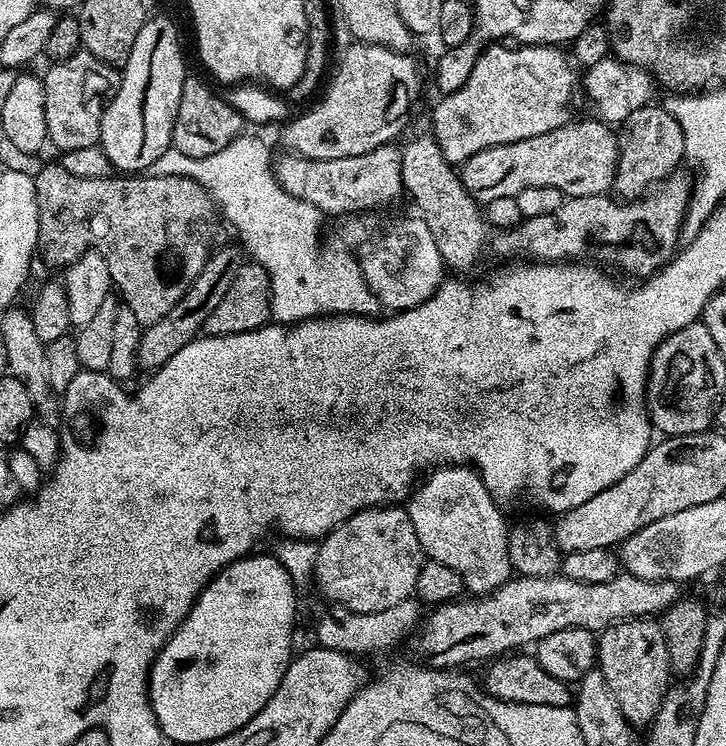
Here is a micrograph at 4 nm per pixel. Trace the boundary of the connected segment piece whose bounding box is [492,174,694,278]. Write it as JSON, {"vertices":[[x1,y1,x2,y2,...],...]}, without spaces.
{"vertices":[[673,174,655,190,649,191,639,200,625,202,611,195,602,196,570,196,565,199,554,214,529,216,521,219,515,226,497,231,492,240,492,248,500,256,508,258,527,258,532,262,584,262,592,261,604,266,613,264,621,268,628,276,647,278,663,268,678,251,676,243,682,240,684,215,688,213,688,199,692,196,693,181,681,174]]}

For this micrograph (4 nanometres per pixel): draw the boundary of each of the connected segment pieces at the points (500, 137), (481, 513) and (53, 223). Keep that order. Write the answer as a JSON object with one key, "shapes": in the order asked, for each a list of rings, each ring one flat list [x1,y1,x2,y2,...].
{"shapes":[[[497,42,481,52,462,90,439,97,441,100,432,112,431,135,436,137,442,154,453,166,463,166,474,154,490,146,522,142,522,138,546,134,558,126,569,123,568,107,572,104,572,95,575,92,577,95,578,92,578,72,576,76,575,71,577,72,577,69,563,47,542,44,509,46,507,43]],[[440,466,429,471,413,491,406,507,410,522,414,522,418,542,422,542,424,547,425,557,442,562,442,566,450,566,450,570,462,574,462,582,469,593,489,594,501,588,513,575,514,569,508,553,509,525,504,524,501,505,497,504,490,490,486,490,477,469,471,466]],[[60,162,45,163,43,170,34,180,34,189,37,191,38,204,38,238,36,252,39,259,42,258,52,268,63,270,68,265,73,264,79,256,84,256,89,250,99,254,106,262,106,266,110,270,110,278,114,285,115,291,120,291,119,299,122,301,123,307,128,308,134,313,134,318,138,318,141,326,147,326,158,322,158,318,166,318,166,314,170,314,170,310,174,310,174,306,178,303,178,298,182,298,182,294,186,294,186,290,194,282,194,278,198,278,200,271,204,269,204,264,208,261,210,255,210,247,208,248,208,234,204,230,204,223,207,220,217,219,218,208,213,201,212,194,198,183,192,181,188,177,160,177,151,174,109,174,100,178,82,178,72,174,64,169]]]}

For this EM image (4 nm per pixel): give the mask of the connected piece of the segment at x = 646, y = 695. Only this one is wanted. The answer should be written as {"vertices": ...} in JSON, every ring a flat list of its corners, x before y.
{"vertices":[[633,618,604,629,598,636,598,671,606,678,606,686,610,686,610,694,629,725,650,725,670,687,666,638,659,623,652,618]]}

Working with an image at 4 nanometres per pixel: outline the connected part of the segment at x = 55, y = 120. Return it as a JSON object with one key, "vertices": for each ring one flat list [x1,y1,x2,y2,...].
{"vertices":[[83,50,75,52,70,58,49,63,47,66,49,67,48,73,43,73,42,76,45,88,47,143,60,148,61,153,99,145,102,114,108,101,115,96,118,90,121,73,113,65,102,62,94,58,94,54]]}

